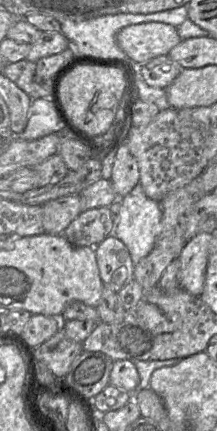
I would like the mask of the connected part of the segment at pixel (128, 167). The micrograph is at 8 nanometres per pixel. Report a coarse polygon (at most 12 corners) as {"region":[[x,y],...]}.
{"region":[[126,143],[118,148],[110,180],[119,199],[140,181]]}

